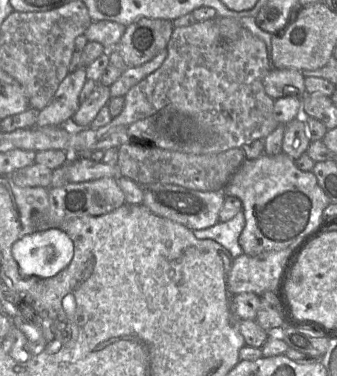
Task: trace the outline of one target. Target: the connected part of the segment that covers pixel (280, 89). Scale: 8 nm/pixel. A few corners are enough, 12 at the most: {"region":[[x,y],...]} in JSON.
{"region":[[270,69],[263,79],[273,100],[306,95],[301,71]]}

